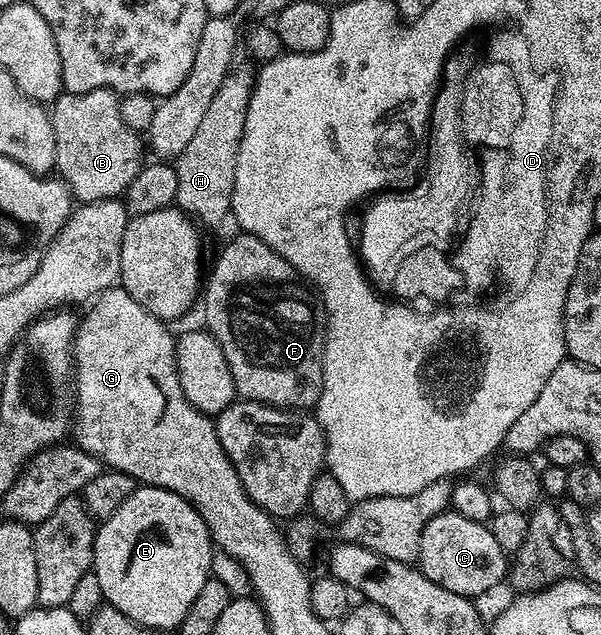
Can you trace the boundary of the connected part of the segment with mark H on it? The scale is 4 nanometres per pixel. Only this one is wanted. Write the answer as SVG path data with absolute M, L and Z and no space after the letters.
M233 66L218 87L213 101L207 106L194 137L186 149L174 159L178 173L178 193L175 206L197 224L216 227L220 219L228 219L232 209L232 194L236 180L236 162L242 133L246 125L246 113L250 105L252 87L256 75L248 67Z

